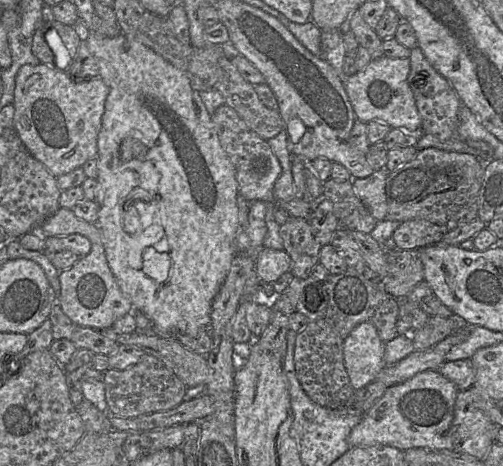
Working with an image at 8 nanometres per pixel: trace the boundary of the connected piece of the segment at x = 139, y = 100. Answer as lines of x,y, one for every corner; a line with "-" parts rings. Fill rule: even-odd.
89,33
86,42
98,63
100,78
109,88
98,134
95,198
98,219
94,223
100,230
108,265
119,288
131,301
133,311
145,314
158,332
196,337
201,329
210,324
212,301
235,256
235,239
240,232
240,222
234,166
220,144
212,115
202,102
199,91
191,87
182,71
124,33
114,37
-
128,137
138,139
146,146
144,158
128,162
120,159
121,142
-
138,187
149,191
153,200
146,203
128,198
129,193
-
147,247
169,254
170,271
163,283
154,281
142,270
142,254

